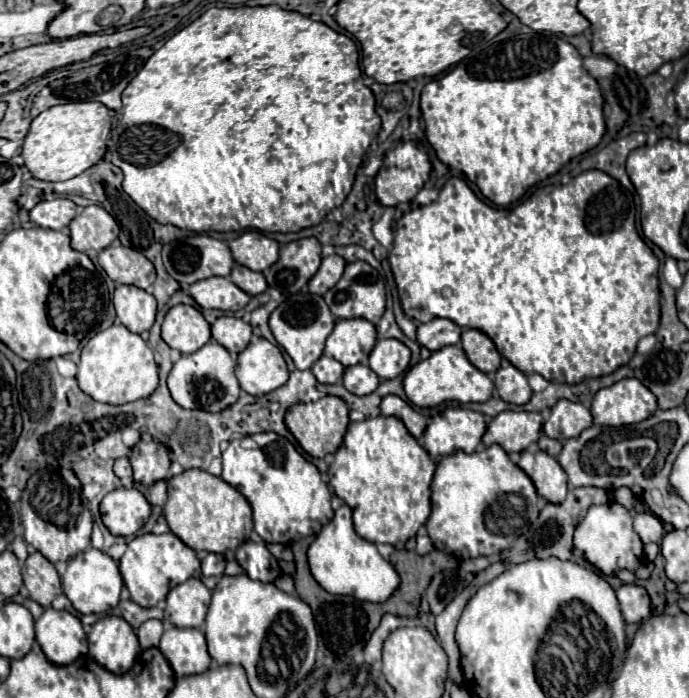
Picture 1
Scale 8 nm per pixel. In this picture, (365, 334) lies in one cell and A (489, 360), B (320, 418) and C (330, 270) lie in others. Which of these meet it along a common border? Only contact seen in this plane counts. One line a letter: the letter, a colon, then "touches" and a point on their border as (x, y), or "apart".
A: apart
B: apart
C: apart

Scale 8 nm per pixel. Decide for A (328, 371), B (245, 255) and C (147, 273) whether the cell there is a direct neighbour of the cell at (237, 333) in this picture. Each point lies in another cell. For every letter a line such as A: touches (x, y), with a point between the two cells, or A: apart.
A: apart
B: apart
C: apart

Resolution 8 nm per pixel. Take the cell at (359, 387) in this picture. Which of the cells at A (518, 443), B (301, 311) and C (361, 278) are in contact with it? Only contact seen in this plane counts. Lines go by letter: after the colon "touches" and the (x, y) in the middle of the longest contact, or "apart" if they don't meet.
A: apart
B: apart
C: apart

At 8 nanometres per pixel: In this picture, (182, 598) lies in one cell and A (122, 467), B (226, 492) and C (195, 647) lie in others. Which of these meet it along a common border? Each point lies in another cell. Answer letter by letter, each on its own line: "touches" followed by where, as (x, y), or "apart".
A: apart
B: apart
C: touches (184, 627)

